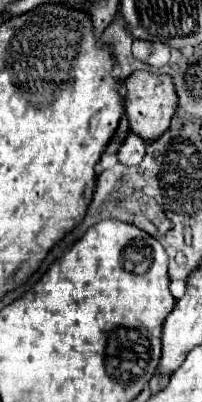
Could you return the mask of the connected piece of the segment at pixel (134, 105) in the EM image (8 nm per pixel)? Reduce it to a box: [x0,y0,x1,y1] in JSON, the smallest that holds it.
[124,71,178,141]

